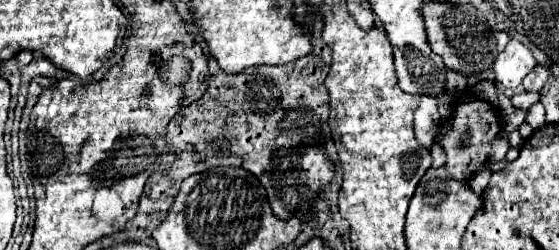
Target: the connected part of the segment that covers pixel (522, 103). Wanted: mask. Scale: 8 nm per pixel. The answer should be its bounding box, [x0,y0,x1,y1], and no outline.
[511,91,539,109]

